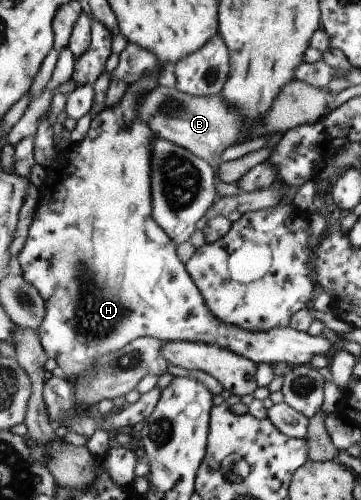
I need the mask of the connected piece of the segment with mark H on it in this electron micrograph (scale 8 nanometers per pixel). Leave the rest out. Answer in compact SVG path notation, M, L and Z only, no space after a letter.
M159 66L158 70L155 72L143 74L139 80L131 83L127 88L127 93L125 94L123 100L115 106L115 108L105 109L99 116L92 119L90 123L90 128L86 134L86 137L74 143L71 148L67 151L58 153L53 161L51 168L48 168L48 178L46 179L45 187L42 189L41 202L39 203L39 208L37 209L37 214L33 219L32 225L29 229L29 234L25 243L25 248L20 254L19 264L22 269L22 274L31 283L34 284L43 296L45 300L46 308L48 309L47 316L45 317L45 322L38 328L39 336L41 337L41 342L48 358L53 358L58 366L64 371L65 376L71 381L75 378L81 378L81 376L89 376L99 358L103 354L107 355L111 352L115 352L125 348L127 344L137 340L141 337L151 337L165 341L191 341L191 342L204 342L212 345L219 345L221 348L226 348L249 358L253 362L260 364L276 364L276 363L287 363L296 365L310 365L311 359L314 356L324 356L330 358L330 356L340 347L340 343L330 334L324 333L318 336L310 336L309 334L299 331L296 328L275 328L271 332L257 332L251 330L245 330L245 328L239 328L239 326L233 326L233 324L225 324L221 322L210 308L207 308L207 303L205 298L203 298L202 290L199 290L197 284L195 284L194 278L191 278L191 274L187 272L186 264L183 264L177 256L177 244L175 244L174 239L167 234L163 227L159 226L157 220L153 219L153 197L154 191L151 180L151 154L153 154L153 142L157 138L156 135L151 130L151 126L141 120L137 108L139 108L139 100L155 90L159 86L159 75L162 68Z

